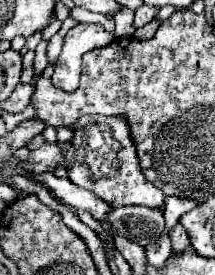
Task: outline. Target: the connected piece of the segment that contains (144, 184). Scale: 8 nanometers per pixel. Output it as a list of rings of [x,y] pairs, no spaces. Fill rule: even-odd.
[[[94,114],[82,116],[79,119],[79,122],[84,122],[85,124],[83,124],[83,126],[87,126],[89,122],[100,123],[101,120],[105,120],[105,124],[108,124],[112,128],[113,132],[115,132],[117,142],[121,144],[121,150],[117,152],[117,160],[119,160],[117,172],[115,172],[113,176],[101,176],[101,178],[95,178],[93,172],[91,172],[91,168],[89,168],[87,164],[76,161],[73,162],[75,150],[77,150],[79,144],[81,144],[81,140],[79,140],[79,138],[81,138],[81,132],[77,130],[77,134],[75,134],[75,138],[73,138],[73,150],[69,149],[65,153],[65,158],[68,163],[66,170],[68,172],[69,180],[73,180],[73,182],[75,182],[77,186],[81,186],[81,188],[91,190],[95,196],[99,196],[101,200],[105,200],[105,202],[111,204],[113,208],[119,208],[119,206],[151,206],[151,208],[159,208],[159,206],[163,204],[165,194],[159,192],[159,188],[155,188],[149,180],[145,180],[143,172],[139,170],[139,160],[137,160],[137,154],[135,154],[135,146],[133,146],[131,138],[129,138],[129,128],[127,128],[125,118],[121,118],[121,116],[105,118],[103,115]]]

